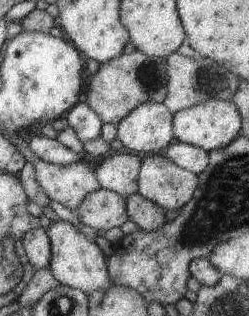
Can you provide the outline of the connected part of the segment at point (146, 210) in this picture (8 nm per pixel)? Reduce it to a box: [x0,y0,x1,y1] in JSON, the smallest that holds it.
[124,194,166,231]

